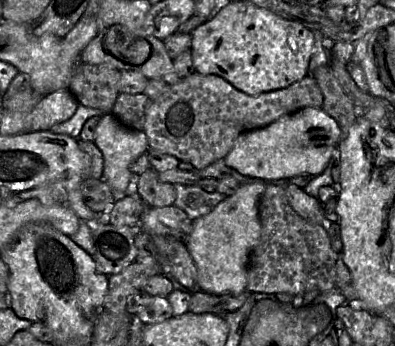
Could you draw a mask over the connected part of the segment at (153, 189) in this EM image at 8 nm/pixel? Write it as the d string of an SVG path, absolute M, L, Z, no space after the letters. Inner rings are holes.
M148 169L136 177L138 194L147 208L162 208L174 205L176 199L175 186L163 183L158 178L158 172Z

